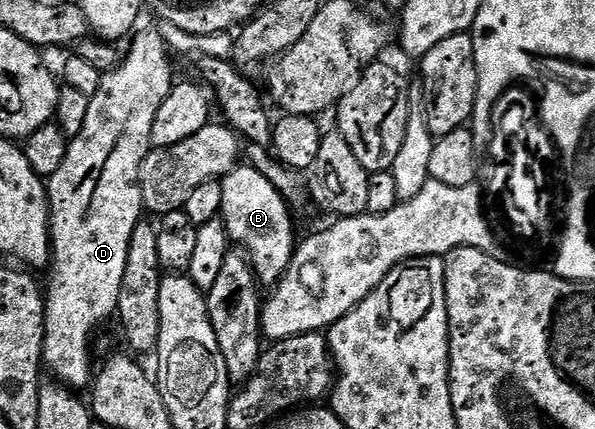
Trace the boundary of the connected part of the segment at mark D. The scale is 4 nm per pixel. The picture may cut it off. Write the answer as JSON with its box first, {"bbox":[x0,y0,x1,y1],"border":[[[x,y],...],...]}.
{"bbox":[43,29,174,388],"border":[[[159,29],[142,30],[131,39],[132,47],[128,54],[126,50],[120,65],[101,77],[98,92],[90,95],[90,112],[86,112],[82,132],[69,141],[66,161],[46,182],[52,240],[52,283],[46,286],[43,365],[47,373],[48,370],[52,373],[49,375],[53,379],[69,388],[87,387],[93,381],[92,337],[108,317],[116,314],[118,308],[118,292],[122,292],[122,276],[126,276],[130,236],[134,236],[134,228],[145,213],[140,173],[148,151],[153,149],[154,116],[158,116],[158,108],[162,108],[174,85],[172,62],[168,59],[170,47],[163,33]]]}

